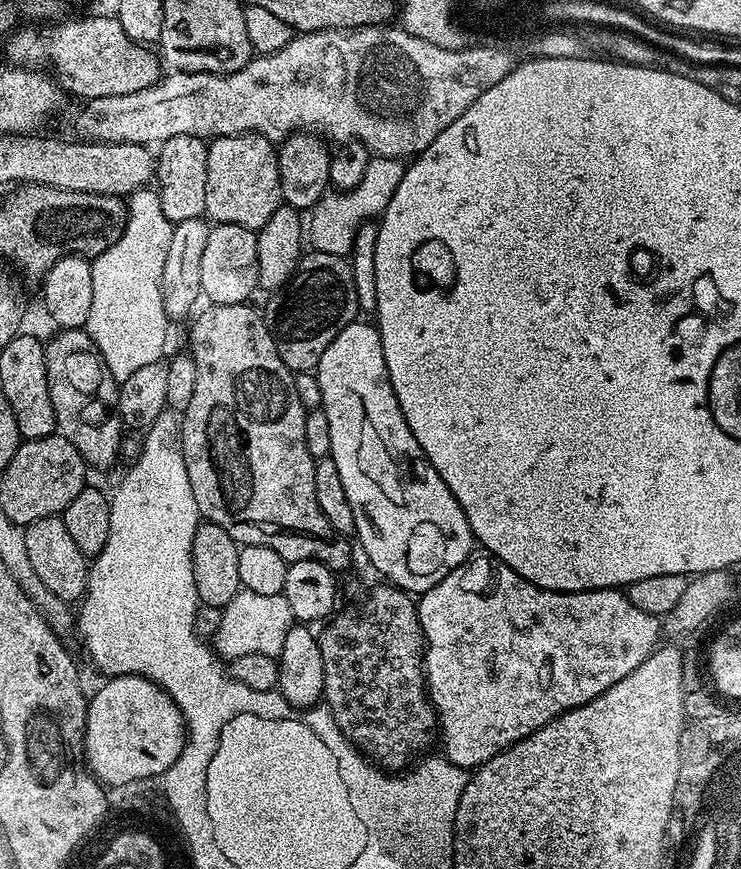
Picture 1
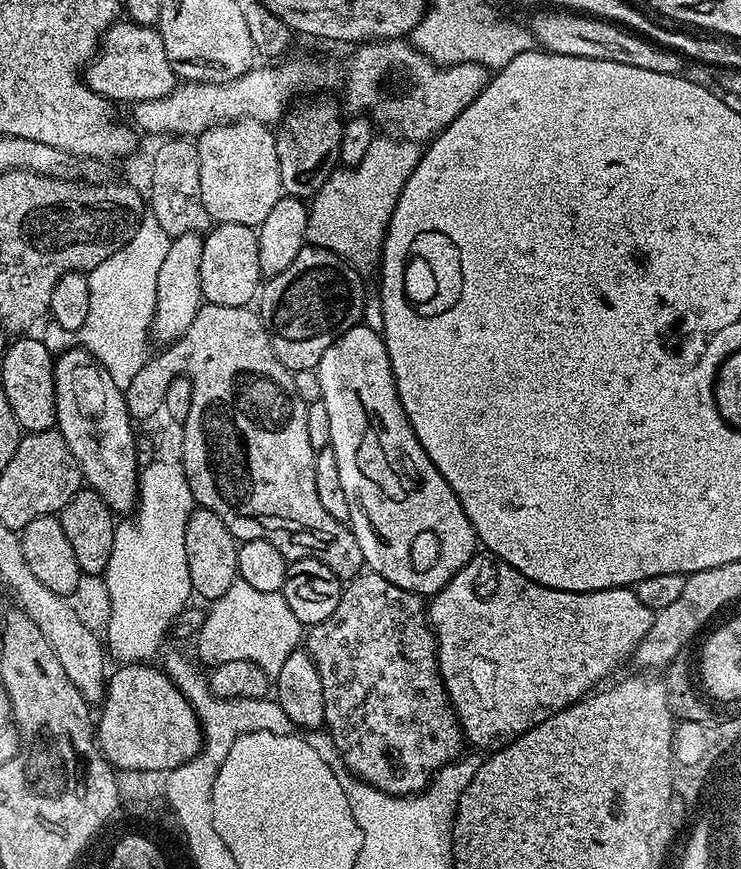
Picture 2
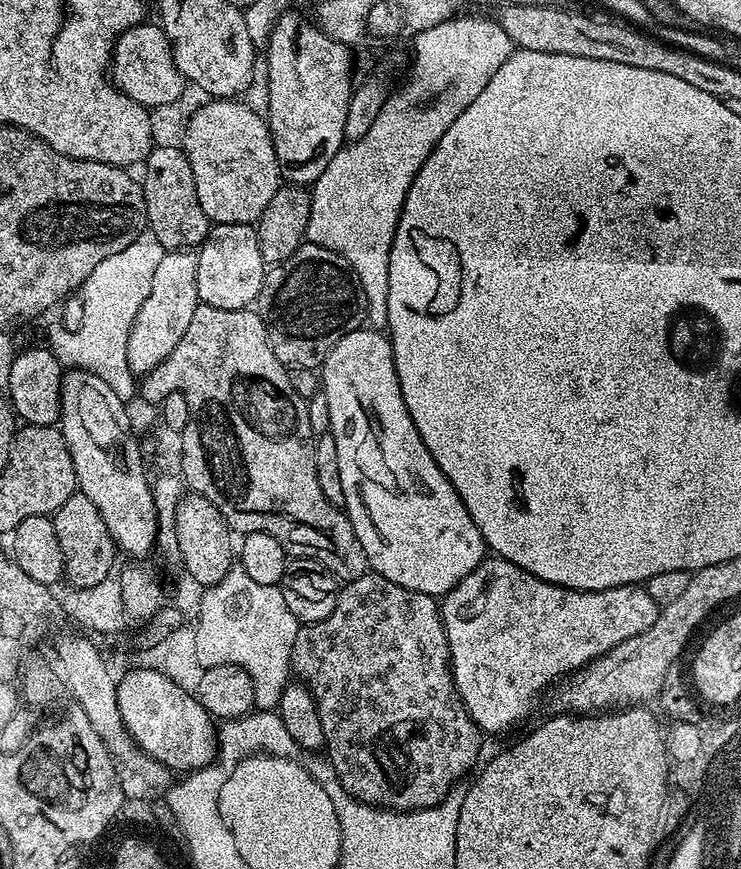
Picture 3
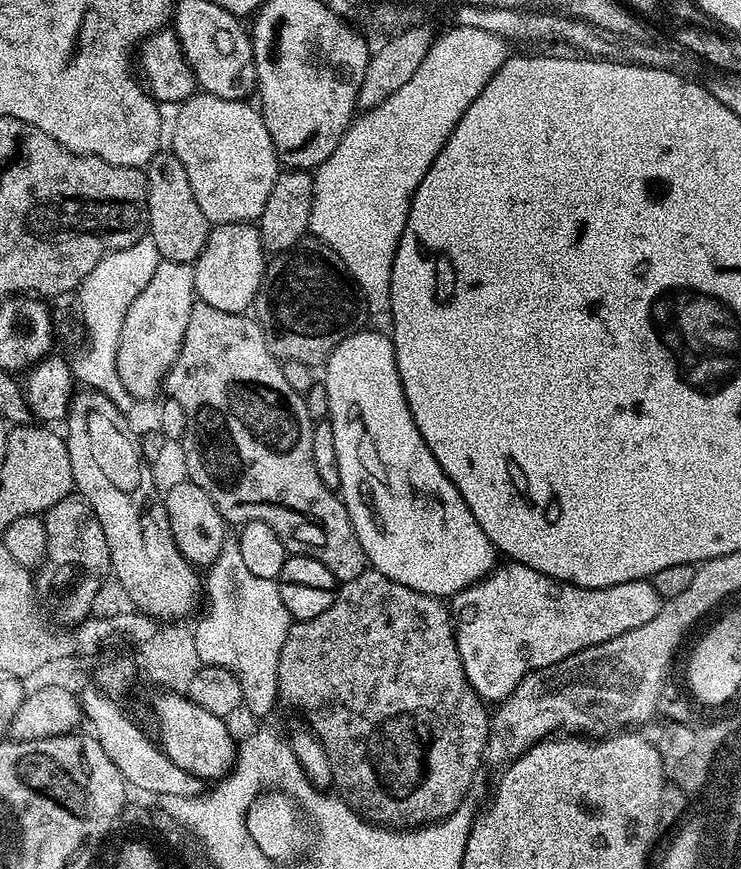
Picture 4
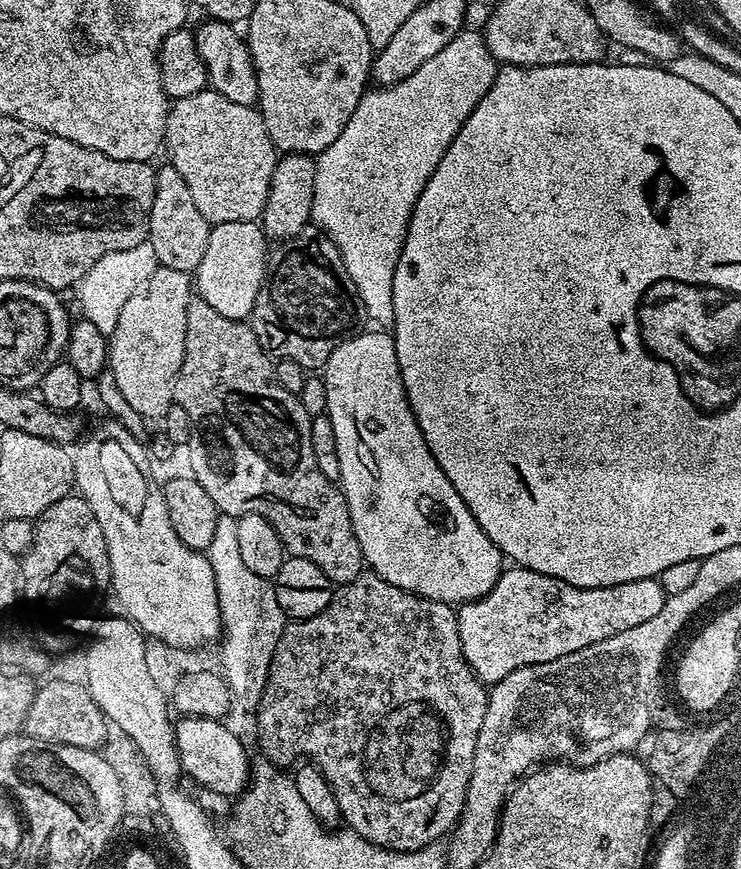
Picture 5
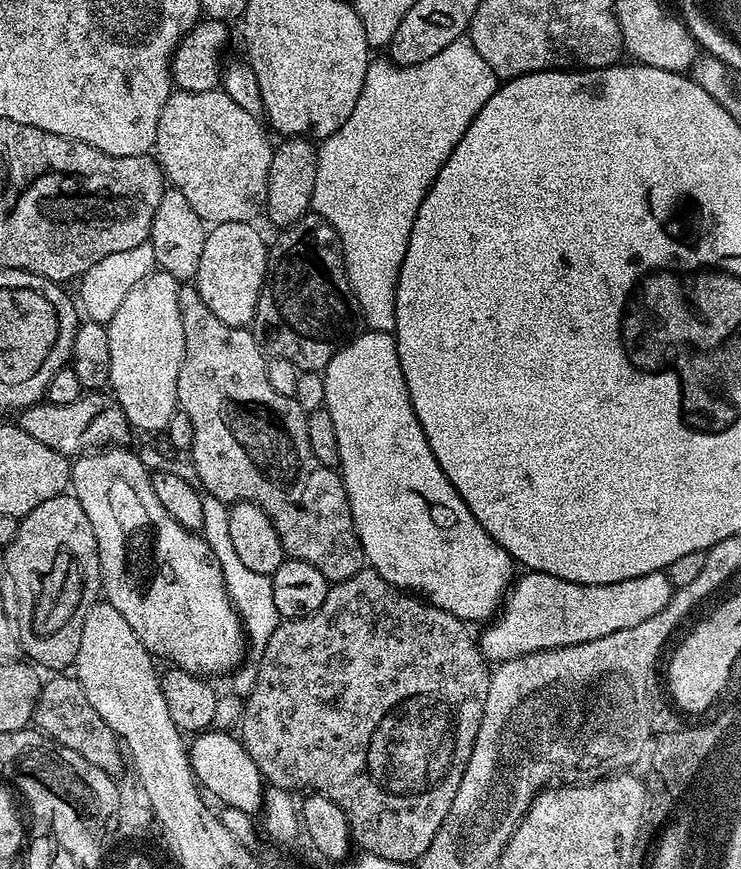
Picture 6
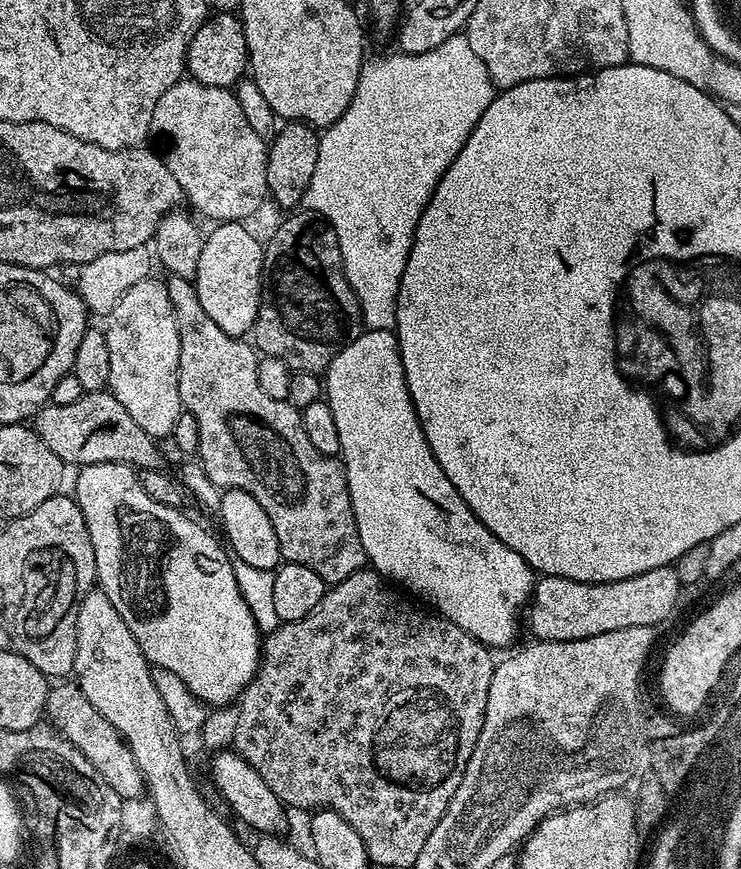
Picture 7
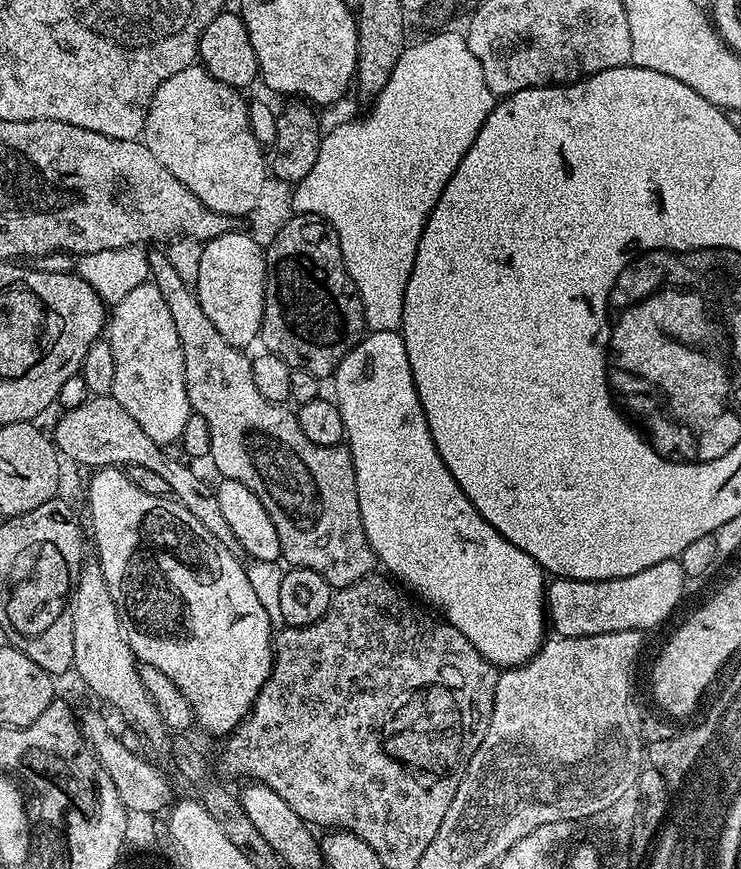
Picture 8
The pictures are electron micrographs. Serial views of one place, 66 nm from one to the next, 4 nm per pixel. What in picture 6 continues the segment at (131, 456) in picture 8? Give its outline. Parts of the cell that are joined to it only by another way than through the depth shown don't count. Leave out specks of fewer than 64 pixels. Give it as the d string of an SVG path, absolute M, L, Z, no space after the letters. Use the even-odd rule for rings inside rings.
M100 390L89 391L87 394L81 394L78 399L69 404L49 404L41 402L24 409L19 413L18 423L26 434L30 434L37 442L43 442L44 445L50 446L50 450L58 450L58 454L69 458L79 458L89 452L107 449L109 446L124 446L129 442L128 432L130 425L122 406L116 401L115 396L105 394Z

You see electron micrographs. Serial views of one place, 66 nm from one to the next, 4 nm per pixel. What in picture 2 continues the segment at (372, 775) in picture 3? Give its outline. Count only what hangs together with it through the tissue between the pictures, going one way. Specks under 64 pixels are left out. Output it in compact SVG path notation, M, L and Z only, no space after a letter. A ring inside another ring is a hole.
M365 570L343 585L338 610L334 610L330 618L313 624L307 629L306 651L309 658L313 660L314 666L317 667L318 675L322 680L322 691L325 695L324 724L327 735L331 736L332 745L344 759L344 767L359 780L365 780L370 786L391 796L410 796L413 792L420 792L423 788L427 788L432 777L441 768L445 768L461 755L460 747L465 747L466 744L464 731L460 728L460 720L456 716L456 711L452 709L452 703L448 700L448 691L444 689L444 683L440 677L440 663L436 657L436 633L433 632L426 615L425 597L410 590L402 590L402 586L394 586L394 582L382 578L382 574Z

